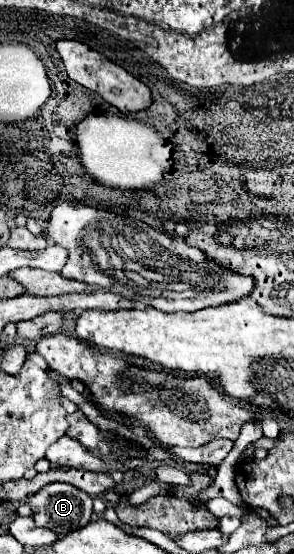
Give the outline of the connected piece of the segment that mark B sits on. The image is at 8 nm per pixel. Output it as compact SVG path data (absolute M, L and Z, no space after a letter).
M50 483L42 487L38 493L30 497L30 505L34 511L34 521L38 527L48 527L58 533L58 537L76 531L78 527L84 527L90 521L92 515L92 497L84 491L78 491L76 487L70 487L68 483Z

